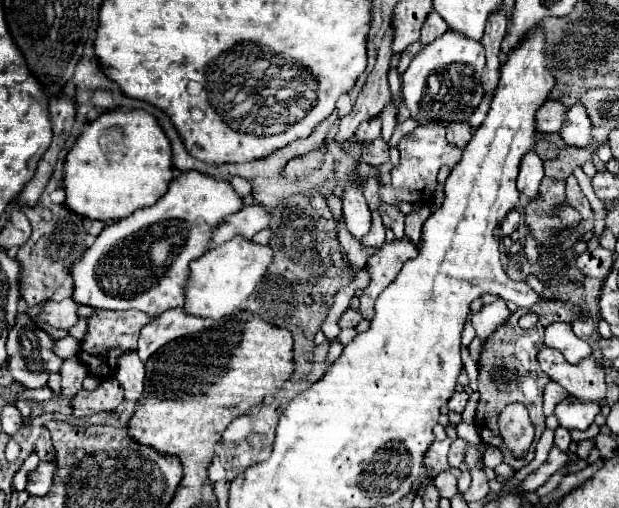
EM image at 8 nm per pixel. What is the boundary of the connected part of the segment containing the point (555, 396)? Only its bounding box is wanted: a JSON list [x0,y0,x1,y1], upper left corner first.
[543,382,568,416]

